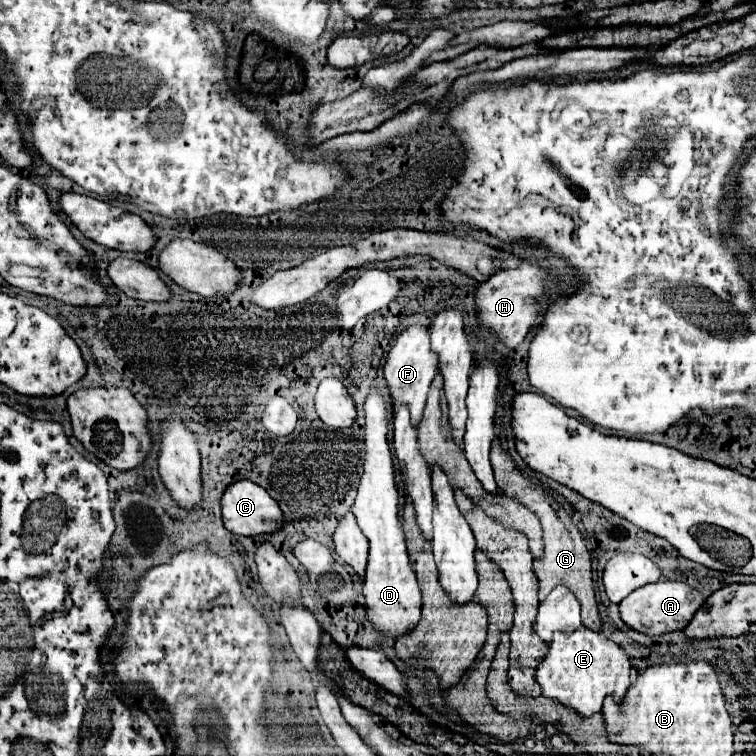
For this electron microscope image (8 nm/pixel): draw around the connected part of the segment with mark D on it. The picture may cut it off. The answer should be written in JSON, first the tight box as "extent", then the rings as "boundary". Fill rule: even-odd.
{"extent":[353,388,421,640],"boundary":[[[371,388],[365,400],[365,418],[367,418],[367,460],[365,472],[359,482],[359,492],[353,504],[355,520],[369,540],[369,562],[367,574],[363,582],[363,608],[367,610],[367,620],[371,626],[397,640],[405,632],[413,630],[419,624],[421,616],[421,592],[411,570],[411,562],[407,556],[405,536],[399,524],[399,494],[395,486],[395,470],[393,470],[393,454],[387,442],[387,420],[385,420],[385,402],[379,396],[377,388]]]}

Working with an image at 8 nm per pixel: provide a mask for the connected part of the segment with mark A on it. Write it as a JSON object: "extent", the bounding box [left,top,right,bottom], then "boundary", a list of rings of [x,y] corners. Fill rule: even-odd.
{"extent":[619,582,703,636],"boundary":[[[655,582],[631,592],[619,604],[619,616],[627,628],[643,632],[647,636],[659,636],[665,632],[683,630],[691,622],[693,614],[703,606],[703,602],[703,596],[697,590],[689,588],[685,582]]]}

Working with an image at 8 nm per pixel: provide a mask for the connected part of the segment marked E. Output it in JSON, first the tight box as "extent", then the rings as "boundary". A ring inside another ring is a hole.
{"extent":[535,626,631,718],"boundary":[[[581,626],[571,636],[555,632],[555,640],[551,642],[545,660],[539,664],[535,680],[545,698],[551,698],[587,718],[601,712],[607,696],[613,696],[615,702],[623,702],[627,688],[631,686],[629,670],[631,662],[619,644],[607,640],[603,632],[591,632]]]}

